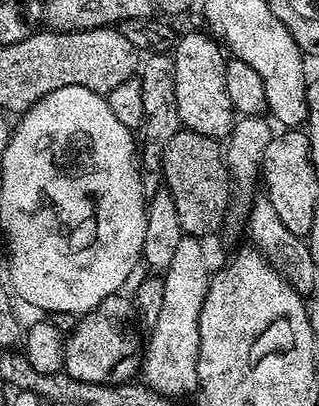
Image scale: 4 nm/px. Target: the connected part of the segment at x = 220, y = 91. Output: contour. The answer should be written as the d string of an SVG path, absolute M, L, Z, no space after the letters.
M202 31L187 32L178 41L177 48L171 51L175 100L184 130L203 133L221 141L232 131L235 122L231 96L227 93L227 55L222 44L212 34Z

